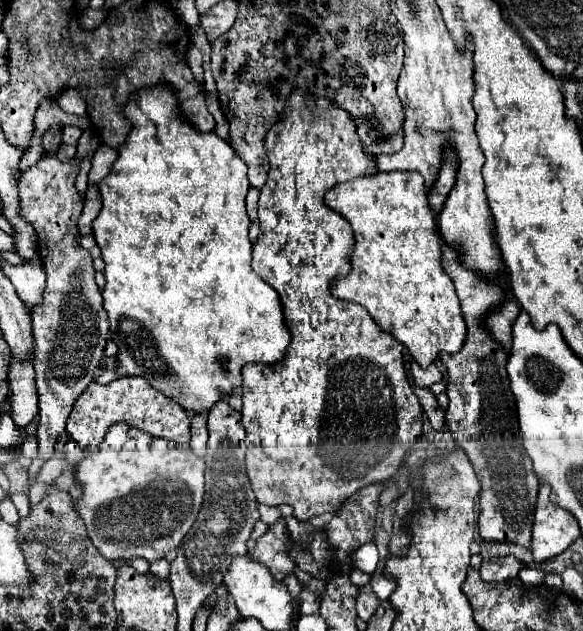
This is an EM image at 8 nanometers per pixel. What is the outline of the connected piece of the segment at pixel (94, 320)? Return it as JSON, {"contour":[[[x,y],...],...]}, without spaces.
{"contour":[[[45,155],[37,165],[29,167],[19,179],[19,207],[21,217],[35,229],[39,239],[39,253],[43,259],[43,267],[47,273],[47,287],[43,291],[43,301],[31,311],[33,317],[33,339],[35,339],[35,373],[37,373],[37,393],[39,393],[39,427],[37,427],[37,443],[39,443],[39,459],[49,461],[55,455],[55,445],[59,435],[65,433],[65,421],[71,413],[73,401],[87,389],[93,381],[99,361],[103,357],[103,349],[107,343],[109,321],[103,309],[103,297],[95,283],[93,257],[79,245],[77,219],[83,211],[83,199],[75,189],[75,177],[79,173],[77,161],[61,163],[55,155]]]}

